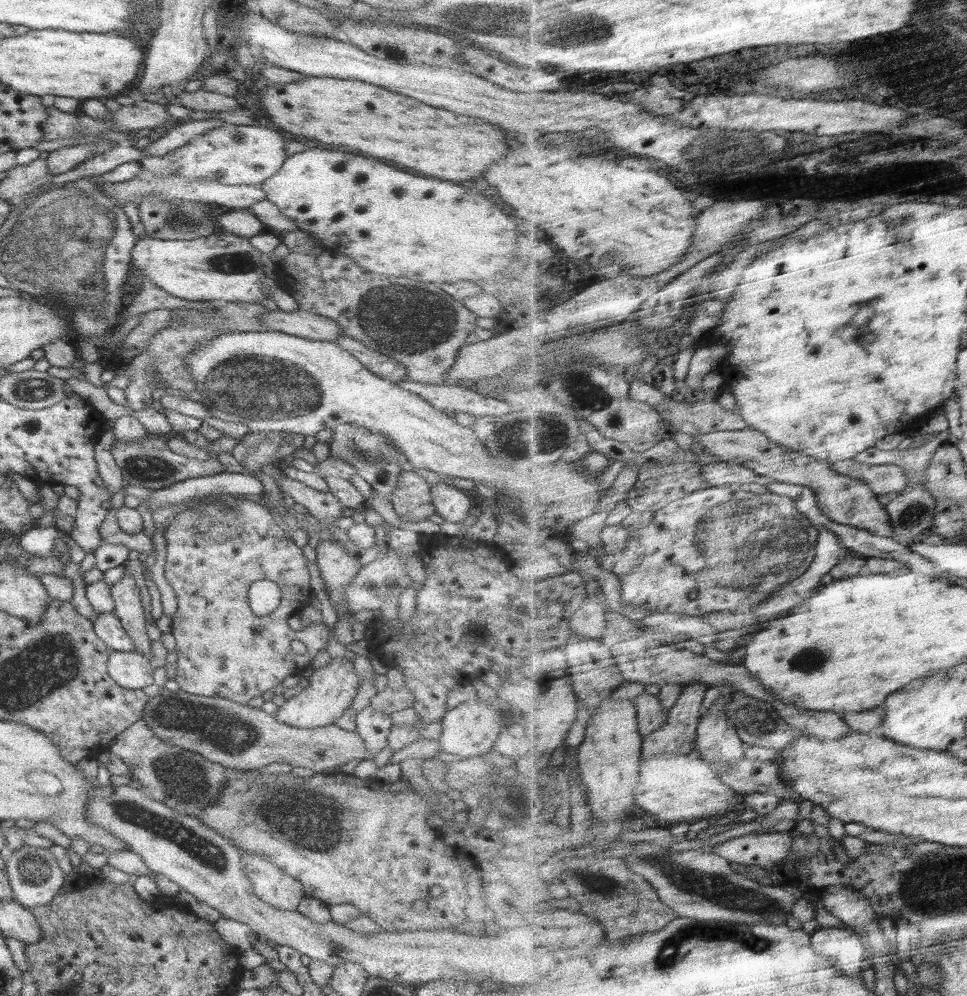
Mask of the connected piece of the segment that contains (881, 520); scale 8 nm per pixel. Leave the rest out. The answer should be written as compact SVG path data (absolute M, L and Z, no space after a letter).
M752 426L744 430L700 435L696 440L700 441L712 456L723 461L752 468L760 476L765 475L771 480L812 488L818 495L820 506L827 516L844 526L872 531L885 537L895 535L888 508L878 501L878 495L873 489L864 480L836 472L830 462L822 462L804 452L796 452Z

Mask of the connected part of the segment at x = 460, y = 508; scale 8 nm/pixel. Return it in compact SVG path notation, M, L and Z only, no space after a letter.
M436 482L430 486L435 512L449 523L464 523L471 511L469 493L454 486Z

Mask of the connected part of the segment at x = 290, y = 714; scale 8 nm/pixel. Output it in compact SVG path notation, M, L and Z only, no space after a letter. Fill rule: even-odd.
M344 657L331 658L324 667L314 669L313 675L308 678L306 688L290 697L282 706L278 706L278 713L274 716L288 726L298 728L318 728L332 724L344 714L353 703L360 677L354 670L353 663Z

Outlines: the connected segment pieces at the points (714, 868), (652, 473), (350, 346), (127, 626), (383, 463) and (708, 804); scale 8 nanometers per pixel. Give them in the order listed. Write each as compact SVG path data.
M644 841L637 843L637 847L625 856L625 861L631 870L643 874L653 884L670 908L678 910L682 917L701 921L736 920L754 925L786 925L788 916L794 912L794 904L806 893L795 887L761 884L738 873L728 858L706 849L678 852Z
M691 460L687 463L660 464L645 468L639 476L638 483L628 495L628 503L636 513L650 511L656 513L678 500L684 500L694 493L710 489L711 486L704 480L704 467L702 464Z
M342 334L335 340L340 348L357 358L370 372L384 380L397 383L407 380L407 372L394 357L382 354L363 345L359 340Z
M125 568L124 576L111 588L111 598L114 600L113 613L120 619L121 625L135 644L137 653L142 653L151 661L150 639L146 634L146 619L144 608L134 577L128 568Z
M339 424L332 430L334 435L329 443L329 457L334 460L344 460L346 464L350 464L356 474L370 483L375 494L388 499L396 489L401 465L407 458L399 453L397 446L394 446L387 436L375 432L375 430L370 432L363 426L354 426L353 424Z
M676 753L642 758L641 781L635 793L641 808L672 822L695 822L718 815L727 816L743 796L728 786L706 759Z

